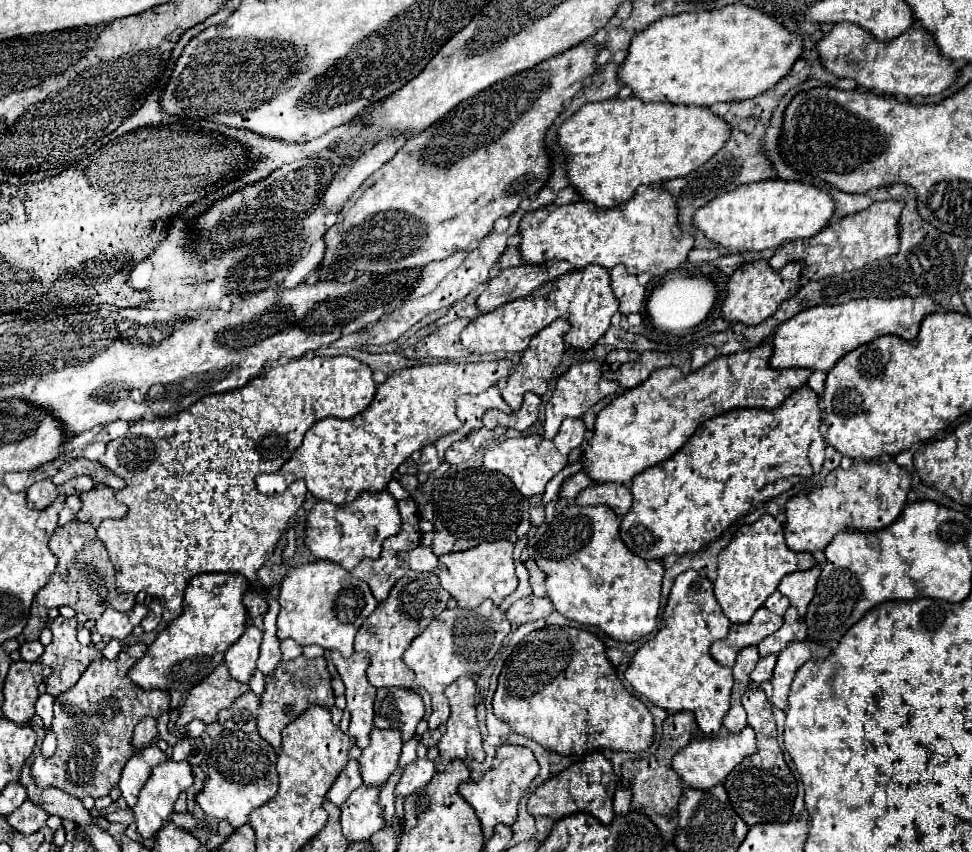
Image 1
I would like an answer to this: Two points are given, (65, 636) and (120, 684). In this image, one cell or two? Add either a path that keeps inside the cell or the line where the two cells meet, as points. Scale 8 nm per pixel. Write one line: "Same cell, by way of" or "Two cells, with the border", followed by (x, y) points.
Two cells, with the border (55, 698), (74, 687), (92, 661), (104, 658)

